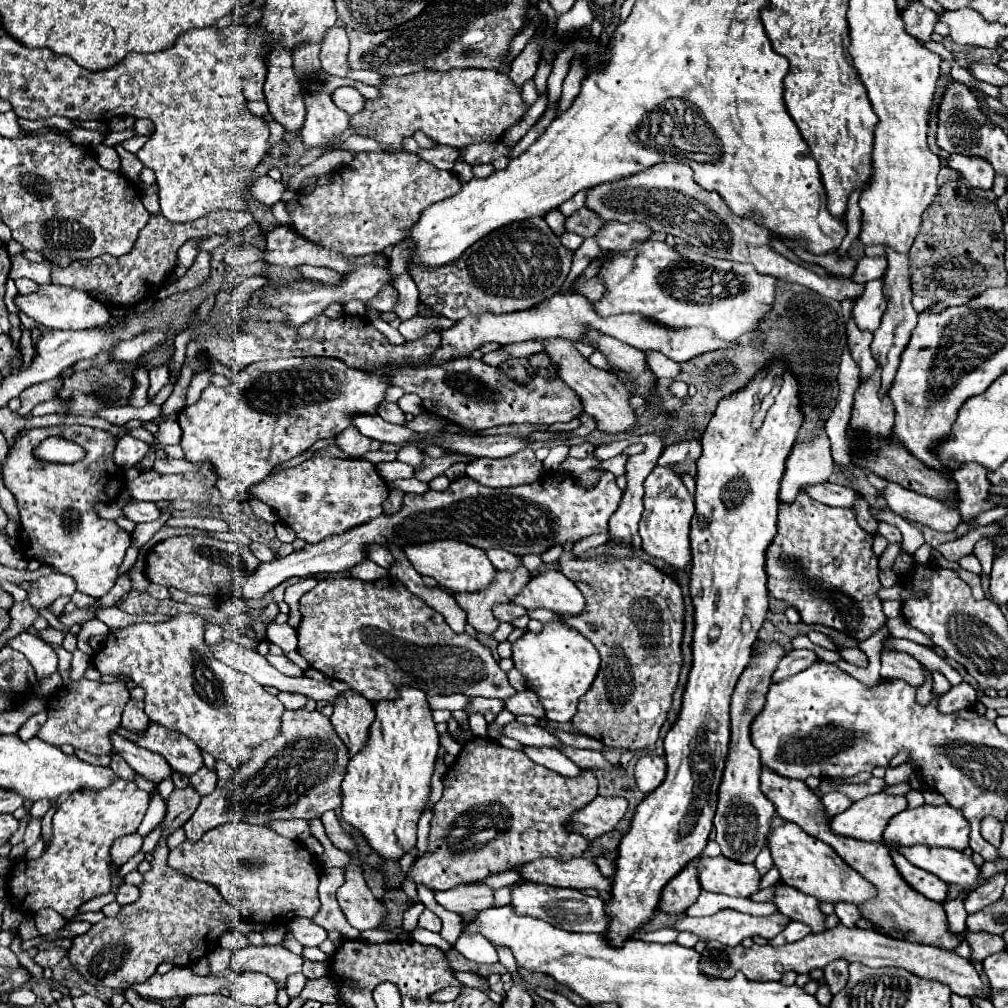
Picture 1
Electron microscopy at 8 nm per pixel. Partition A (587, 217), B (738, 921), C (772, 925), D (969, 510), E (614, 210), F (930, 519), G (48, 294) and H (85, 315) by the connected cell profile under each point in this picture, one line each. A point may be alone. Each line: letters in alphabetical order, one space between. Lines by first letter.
A
B C
D
E
F
G H

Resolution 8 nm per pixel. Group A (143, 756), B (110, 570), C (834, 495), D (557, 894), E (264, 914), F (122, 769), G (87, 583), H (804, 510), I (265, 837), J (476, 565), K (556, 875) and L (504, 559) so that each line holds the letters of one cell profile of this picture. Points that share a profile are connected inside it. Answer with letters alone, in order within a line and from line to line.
A
B G
C
D
E I
F
H
J
K
L

